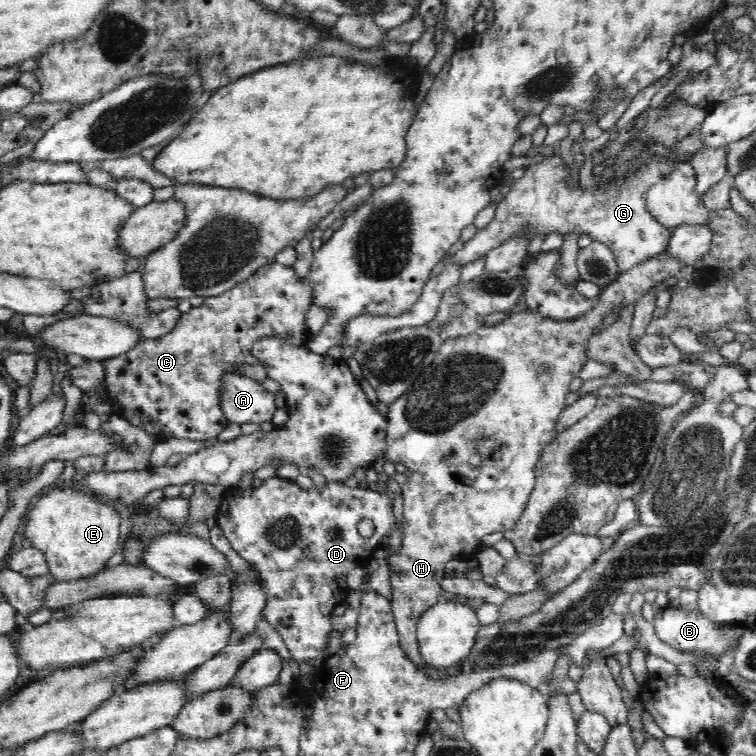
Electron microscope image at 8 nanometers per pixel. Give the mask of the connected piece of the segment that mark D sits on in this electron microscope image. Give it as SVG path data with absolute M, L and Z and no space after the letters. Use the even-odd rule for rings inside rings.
M277 476L263 481L258 488L229 487L218 500L218 527L223 530L231 547L257 570L260 586L266 597L264 618L282 636L294 661L314 661L322 652L334 646L334 642L328 638L333 634L333 610L346 601L350 590L347 585L350 571L367 566L373 552L382 548L382 537L389 535L390 530L395 527L392 501L388 493L378 493L364 485L350 488L344 481L328 479L322 488L312 486L309 490L302 490L295 482L282 480ZM362 519L370 519L374 523L370 537L362 537L358 533L357 524Z

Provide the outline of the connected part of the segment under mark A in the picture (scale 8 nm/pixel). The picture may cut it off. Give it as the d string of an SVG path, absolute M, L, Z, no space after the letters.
M230 373L223 379L222 411L229 422L270 422L278 410L275 395L252 378Z

